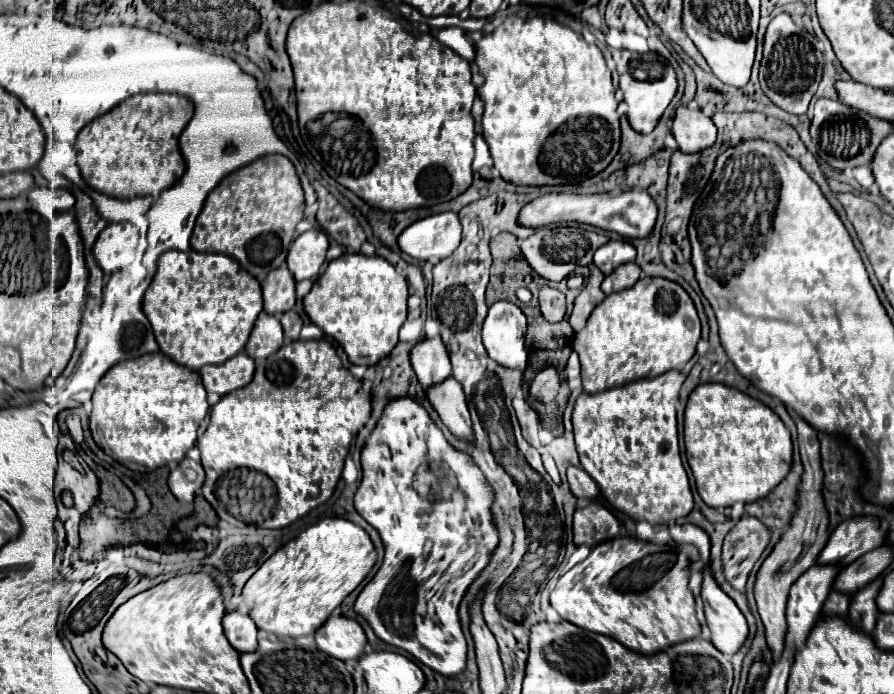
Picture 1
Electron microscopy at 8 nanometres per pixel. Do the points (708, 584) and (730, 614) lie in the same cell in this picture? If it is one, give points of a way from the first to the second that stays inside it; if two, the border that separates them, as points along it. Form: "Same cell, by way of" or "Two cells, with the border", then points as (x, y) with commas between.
Same cell, by way of (720, 599)

